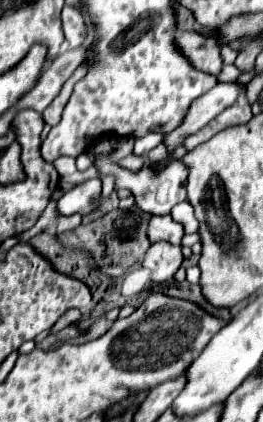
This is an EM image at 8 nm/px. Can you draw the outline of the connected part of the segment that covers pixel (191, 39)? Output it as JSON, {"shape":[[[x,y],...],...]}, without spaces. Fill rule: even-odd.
{"shape":[[[181,31],[177,33],[177,45],[185,49],[185,55],[205,73],[219,75],[223,69],[221,43],[213,35],[203,35],[199,31]]]}

